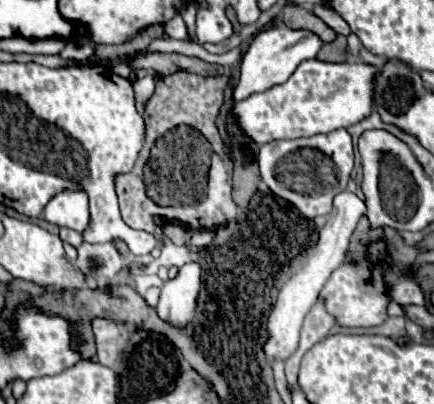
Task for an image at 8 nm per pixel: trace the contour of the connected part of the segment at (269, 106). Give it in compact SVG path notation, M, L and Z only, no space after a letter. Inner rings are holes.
M304 60L284 84L252 94L246 100L236 102L232 110L238 116L242 132L256 144L348 128L372 112L372 80L376 72L378 70L370 64L330 64L320 60ZM346 88L356 88L354 98L350 98L352 94L348 94Z

